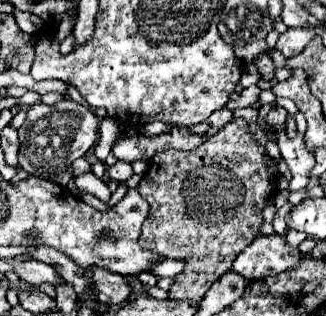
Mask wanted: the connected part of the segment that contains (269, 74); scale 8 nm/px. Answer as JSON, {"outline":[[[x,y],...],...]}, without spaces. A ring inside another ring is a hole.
{"outline":[[[269,53],[259,55],[257,61],[255,61],[255,65],[257,65],[257,69],[259,69],[259,73],[261,73],[261,77],[263,77],[265,81],[273,81],[273,73],[275,73],[275,69],[273,69],[273,61],[271,61]]]}

